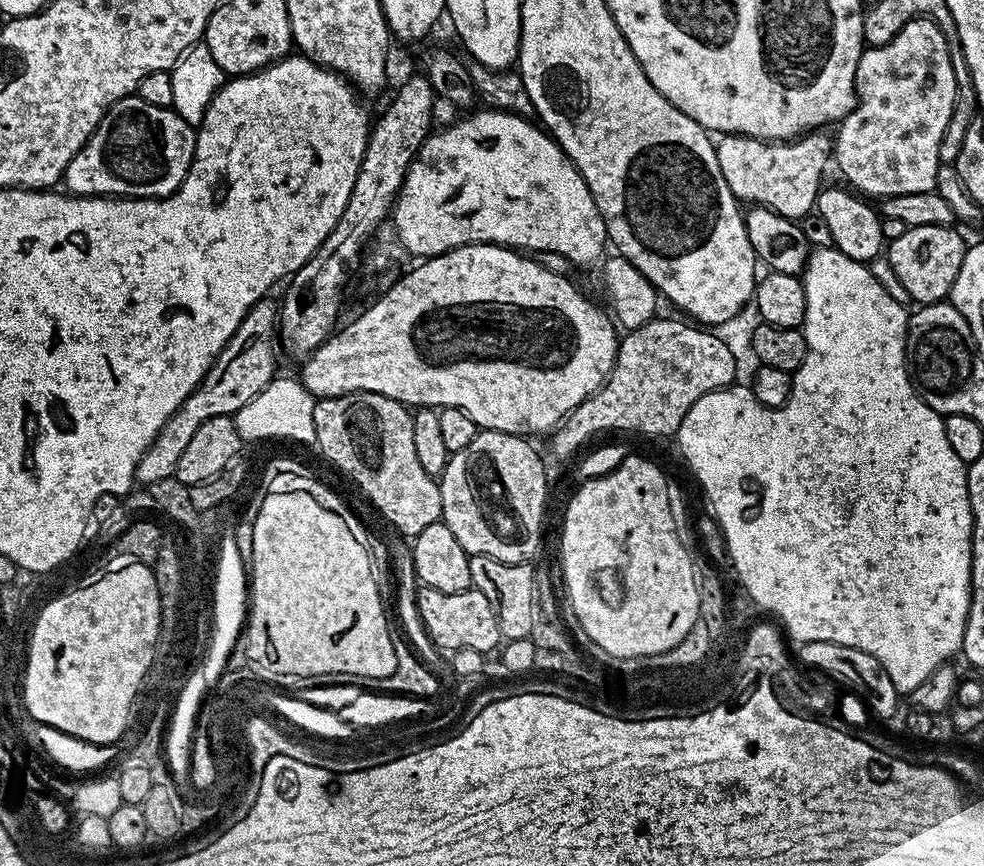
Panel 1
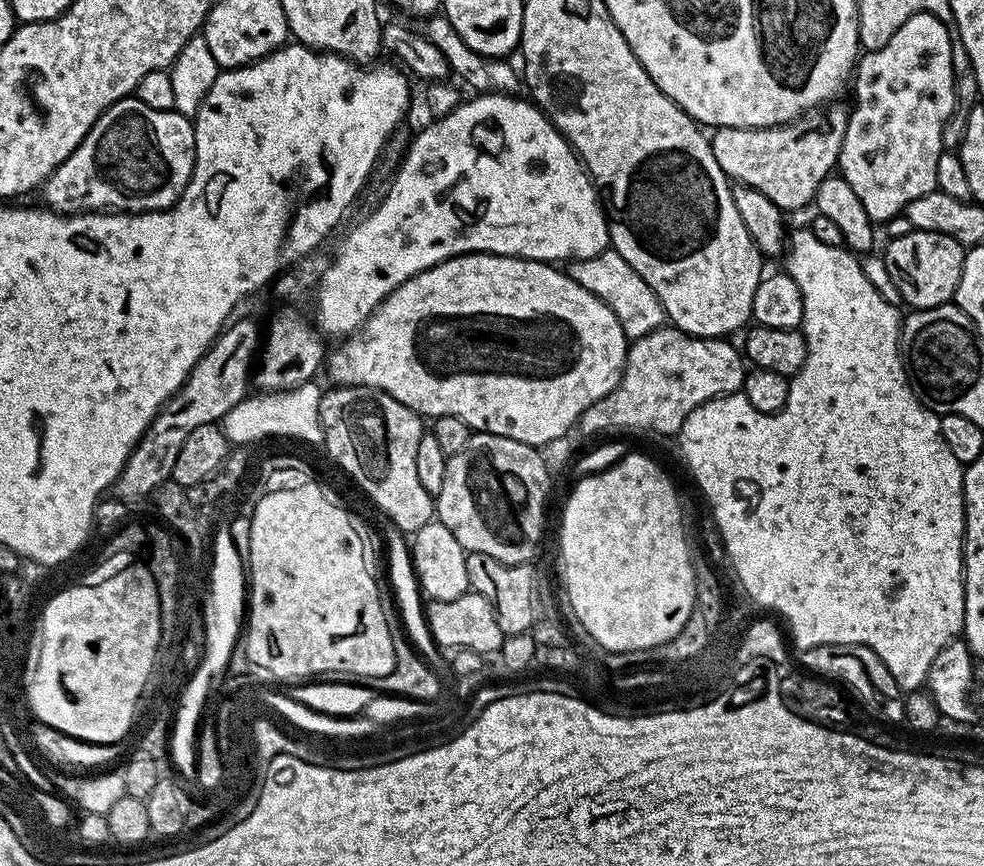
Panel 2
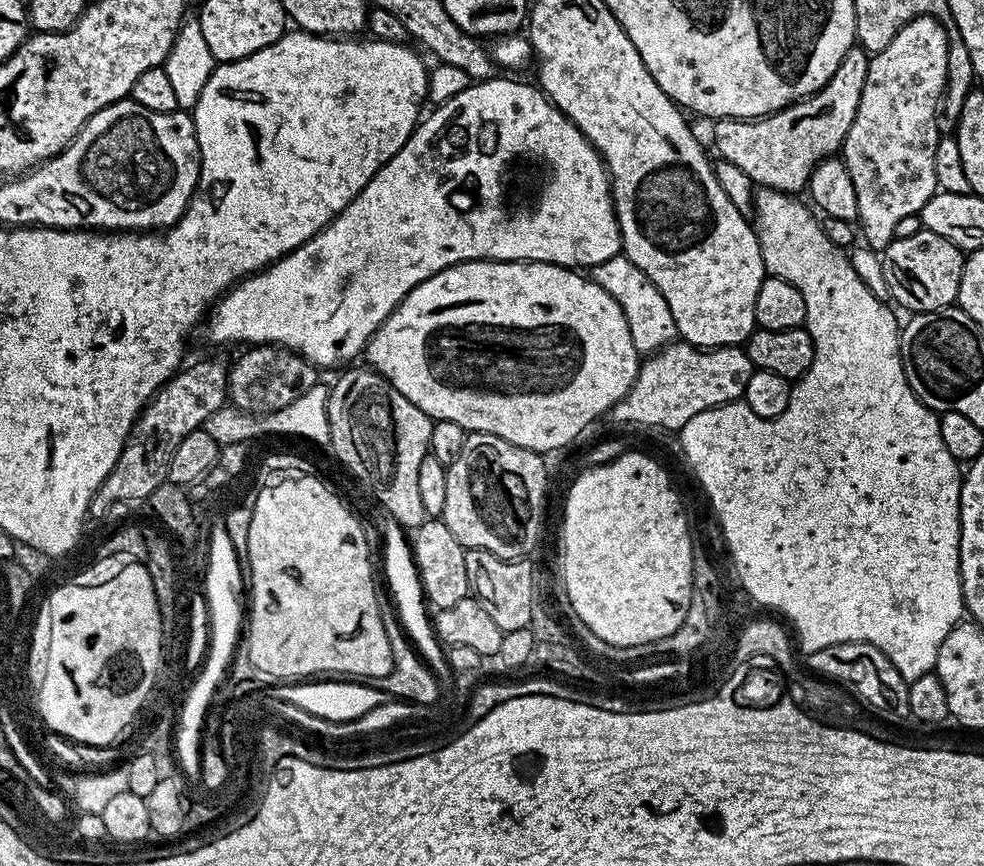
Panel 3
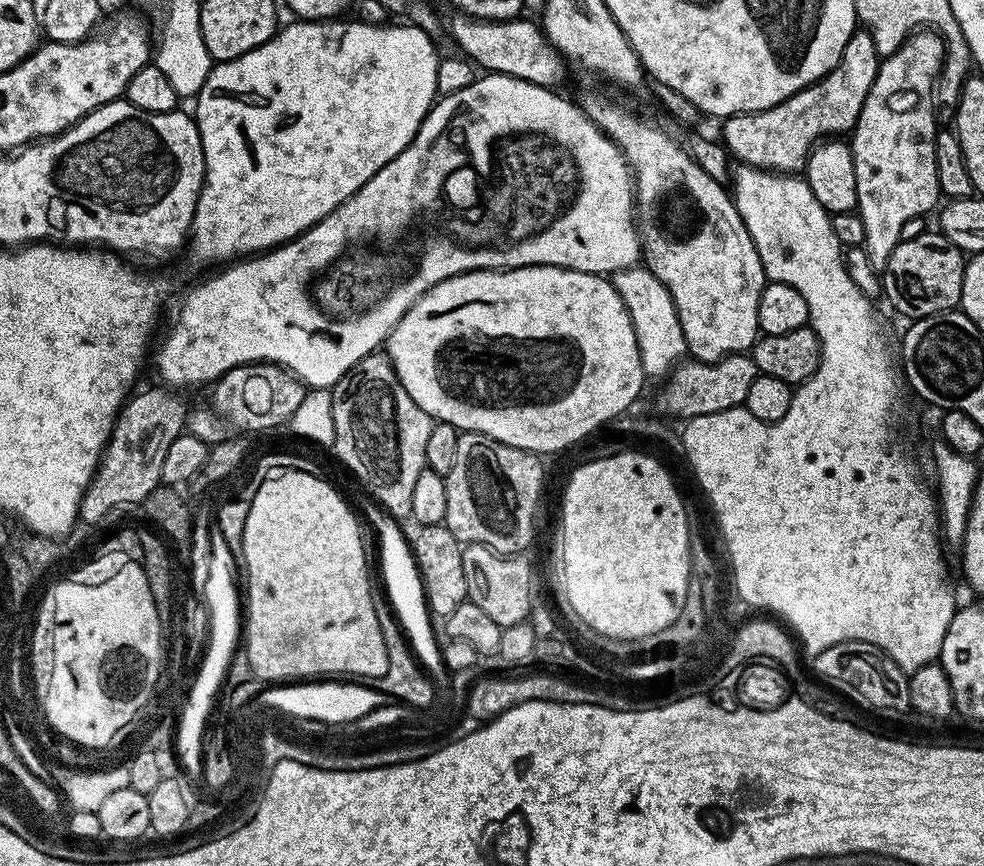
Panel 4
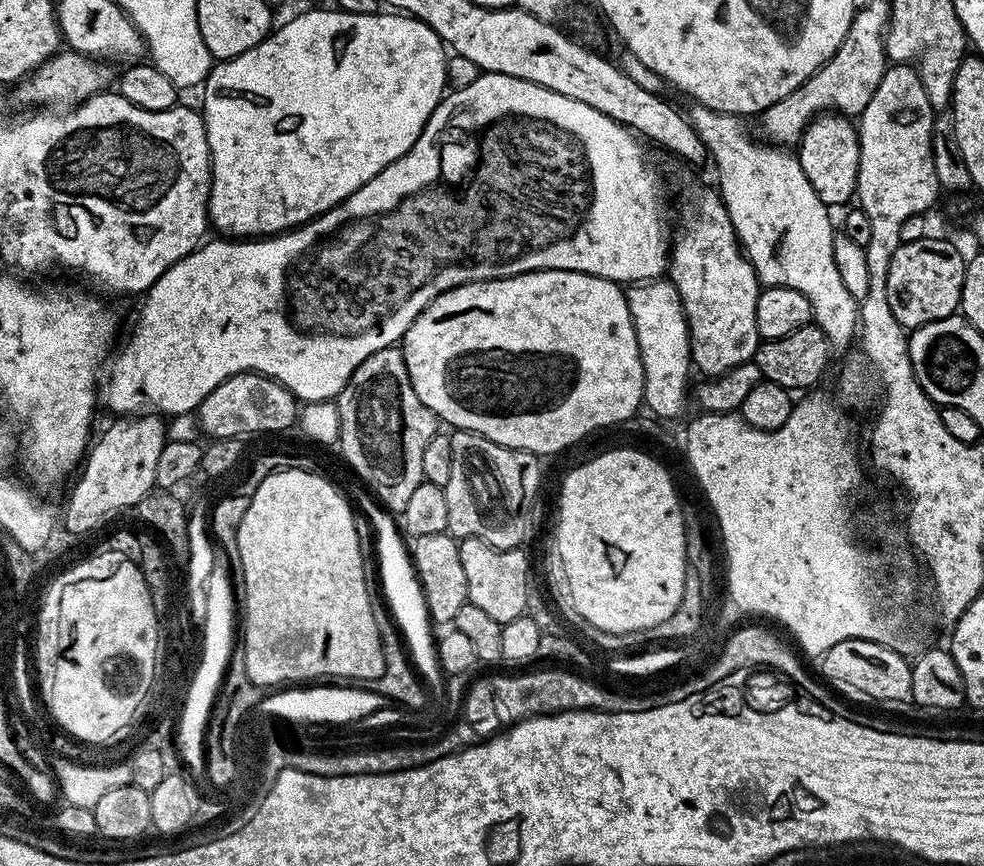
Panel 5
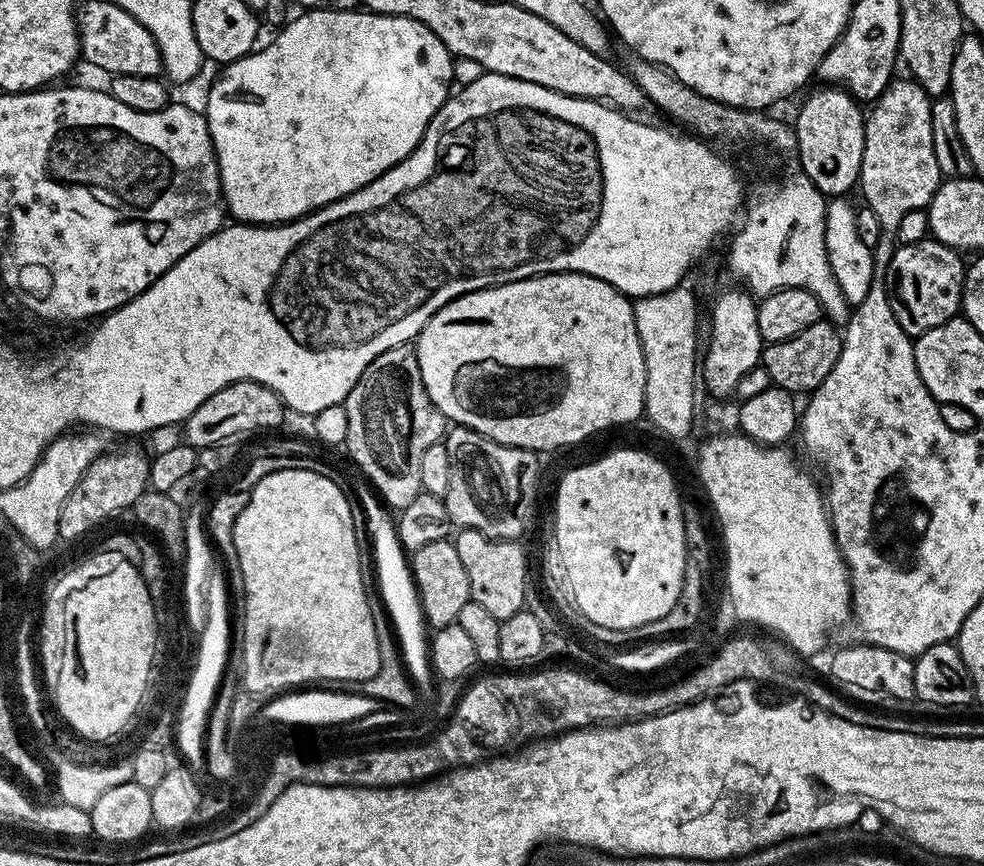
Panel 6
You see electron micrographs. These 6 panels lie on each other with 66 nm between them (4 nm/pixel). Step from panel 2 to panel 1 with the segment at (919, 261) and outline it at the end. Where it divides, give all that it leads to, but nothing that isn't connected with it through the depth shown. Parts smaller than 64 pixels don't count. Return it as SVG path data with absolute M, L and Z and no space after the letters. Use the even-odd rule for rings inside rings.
M914 226L902 238L894 238L887 245L890 266L894 266L894 274L898 274L902 286L906 286L917 305L941 303L951 293L966 251L966 243L954 229L952 226Z

